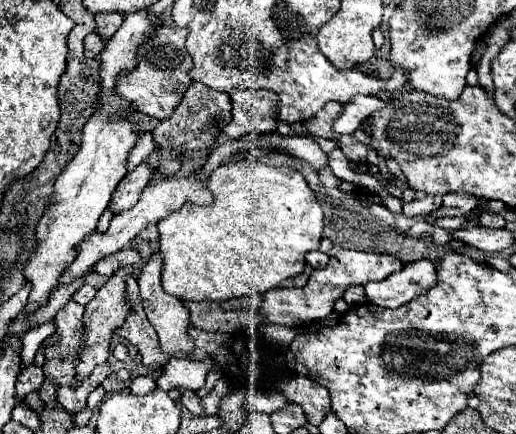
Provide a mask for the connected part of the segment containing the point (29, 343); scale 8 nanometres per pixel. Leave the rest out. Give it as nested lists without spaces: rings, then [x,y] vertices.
[[[52,318],[50,322],[46,322],[46,324],[34,328],[32,332],[26,332],[24,334],[24,348],[22,348],[22,352],[24,352],[24,368],[34,360],[34,354],[40,348],[40,344],[48,336],[52,336],[54,332],[56,332],[56,324],[54,324],[54,318]]]

